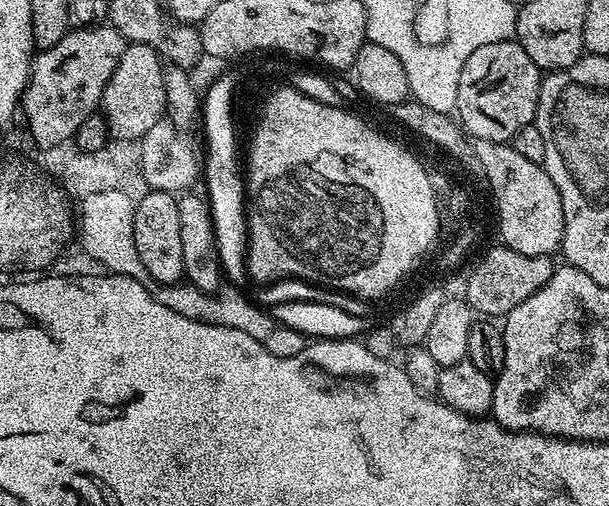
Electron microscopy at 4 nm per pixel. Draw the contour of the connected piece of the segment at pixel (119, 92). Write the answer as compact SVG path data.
M127 43L100 105L109 135L115 141L141 141L161 119L165 108L164 71L164 62L157 48L146 43Z

